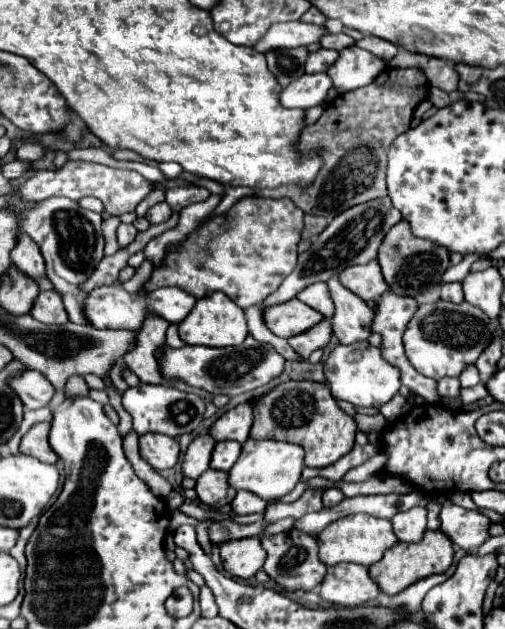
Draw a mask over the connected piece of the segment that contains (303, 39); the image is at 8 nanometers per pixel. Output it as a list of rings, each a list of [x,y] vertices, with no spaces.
[[[288,21],[288,23],[274,23],[266,37],[254,47],[258,51],[268,51],[276,47],[300,47],[320,41],[328,33],[326,25],[314,25],[304,21]]]

